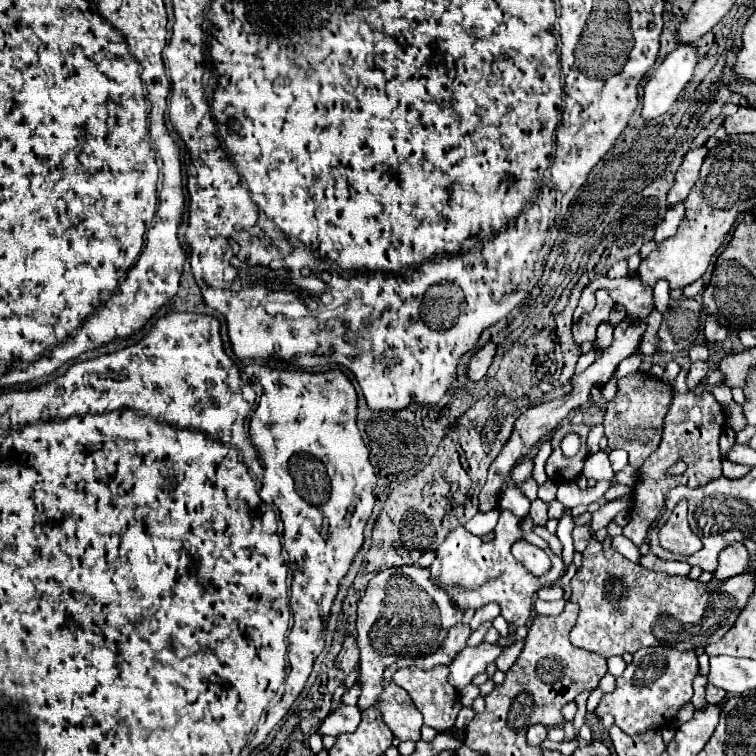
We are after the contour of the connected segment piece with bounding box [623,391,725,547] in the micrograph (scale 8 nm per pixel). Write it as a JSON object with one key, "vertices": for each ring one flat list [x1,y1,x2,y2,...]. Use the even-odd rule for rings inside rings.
{"vertices":[[703,391,701,395,693,395,693,393,687,393,687,395,679,395,675,393,675,399,673,399,673,405,669,409,669,413,665,415,665,425,663,425,663,437,661,437,661,443,657,447,657,451,641,465,639,469,639,477,637,477,637,483,635,483,635,489,633,489,633,503,631,503,631,511,629,511,629,523,623,527,623,535,633,541,637,547,641,547,645,543,645,533,647,533,647,525,651,525,659,513,663,511,663,501,665,501,665,495,677,487,677,485,687,485,691,489,695,487,703,487,703,483,709,483,717,477,721,477,721,459,719,459,719,437,725,429,725,411,723,407,719,405,719,401,713,397,711,391],[677,461,683,461,687,465,685,473,681,475,669,475,669,469,677,463]]}

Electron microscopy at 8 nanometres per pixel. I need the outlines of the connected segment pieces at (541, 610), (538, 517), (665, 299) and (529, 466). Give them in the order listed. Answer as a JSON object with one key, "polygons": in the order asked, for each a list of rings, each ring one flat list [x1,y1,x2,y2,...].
{"polygons":[[[537,599,535,601,535,611,539,615,559,615,565,609,565,605,567,605,565,599,559,599,559,601,543,601,543,599]],[[535,499,535,501,531,503,529,515,533,517,533,523,535,523,535,525,545,525,545,523,547,523,547,503,543,503,541,499]],[[666,280,659,281,653,288,654,305,661,313,665,313,669,308,669,284]],[[523,459,517,467,513,468,513,471,511,472,511,477,516,483,517,486,519,486,524,480,526,480,528,477,531,477,533,470,533,461,531,459]]]}

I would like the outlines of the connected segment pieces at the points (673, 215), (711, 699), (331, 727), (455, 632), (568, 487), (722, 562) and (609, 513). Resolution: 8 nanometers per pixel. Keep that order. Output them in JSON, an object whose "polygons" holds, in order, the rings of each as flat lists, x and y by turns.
{"polygons":[[[683,201,683,203,677,203,675,207,669,207,669,209,667,209,667,215,665,215,663,223,657,227,657,233,655,233,653,239,655,239,657,243,661,243,663,239,675,235,679,223,683,221,683,215,685,215,685,201]],[[707,685,707,703,711,705,721,705,725,701,727,693,715,685]],[[343,705,327,716,318,732,322,735,337,737,342,733,355,731,359,721,361,721,361,709,357,705]],[[455,625,449,631,449,637,445,639,445,643,441,645,441,649,437,653,431,653,427,657,415,657,415,659,401,659,393,665,389,665,385,669,385,681,389,681,393,677,393,673,401,667,419,667,419,669,433,669,435,665,451,665,451,659,455,659,455,655,459,651,463,651,463,647,467,647,467,639,471,635,469,625]],[[597,481,595,487,587,487,583,491,577,487,577,483,561,483,559,485,559,491,557,491,557,499,565,507,589,505,593,501,599,501,609,487,611,487,611,481]],[[733,543,729,545,721,555,719,555,719,567,715,569,715,579,723,581,727,577,735,577,747,569,747,559,749,551,743,543]],[[624,498,601,504,601,507,592,513,591,533,594,535,599,529,605,528,619,512,626,510,629,510,629,500]]]}

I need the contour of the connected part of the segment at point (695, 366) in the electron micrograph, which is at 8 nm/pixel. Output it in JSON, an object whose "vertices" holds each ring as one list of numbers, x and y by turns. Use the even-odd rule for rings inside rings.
{"vertices":[[695,361,695,363,691,363,689,375,687,375,687,385,689,385,689,389,697,387,697,383,707,377,707,373,709,373,709,361]]}

